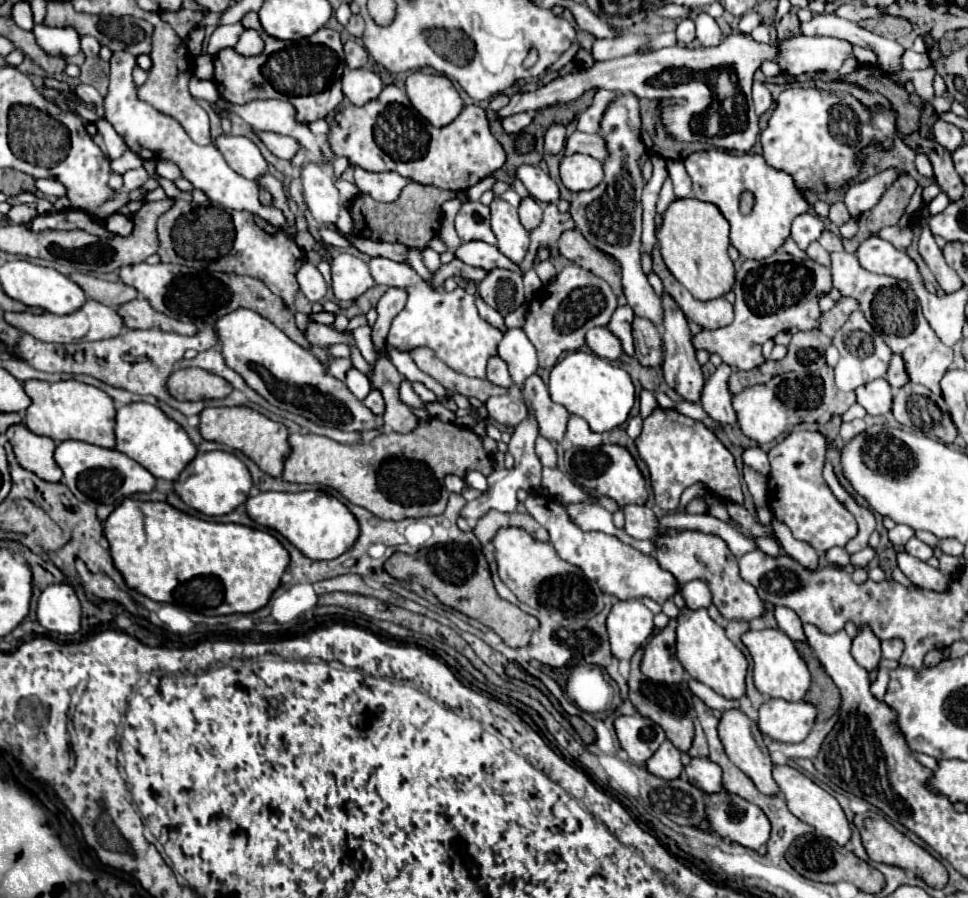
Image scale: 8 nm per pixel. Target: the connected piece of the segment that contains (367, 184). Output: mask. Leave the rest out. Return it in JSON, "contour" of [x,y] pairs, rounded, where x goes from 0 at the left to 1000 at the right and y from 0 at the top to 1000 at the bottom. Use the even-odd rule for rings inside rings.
{"contour":[[[372,185],[366,187],[368,207],[374,216],[384,218],[390,225],[407,225],[415,209],[421,205],[421,200],[409,192],[380,192]]]}

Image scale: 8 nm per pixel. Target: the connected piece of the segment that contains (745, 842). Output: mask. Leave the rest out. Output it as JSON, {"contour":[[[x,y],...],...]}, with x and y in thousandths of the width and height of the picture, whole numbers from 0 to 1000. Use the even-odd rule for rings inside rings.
{"contour":[[[750,880],[731,884],[731,915],[746,933],[762,938],[775,947],[783,947],[795,933],[795,915],[791,906],[777,893]]]}

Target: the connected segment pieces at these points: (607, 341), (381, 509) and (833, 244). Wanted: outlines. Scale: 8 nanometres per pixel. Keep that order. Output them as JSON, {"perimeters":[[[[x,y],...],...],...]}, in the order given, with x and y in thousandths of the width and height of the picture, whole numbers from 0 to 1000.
{"perimeters":[[[[628,365],[607,367],[605,383],[612,388],[614,394],[618,394],[622,399],[628,399],[628,401],[638,401],[645,394],[643,381]]],[[[455,465],[434,468],[432,474],[421,483],[397,481],[380,494],[351,494],[343,488],[329,483],[300,483],[302,503],[293,517],[291,532],[308,539],[335,539],[349,546],[357,557],[370,561],[384,572],[401,579],[452,575],[459,570],[463,559],[463,548],[459,543],[459,530],[471,528],[481,530],[486,523],[500,523],[504,517],[504,506],[494,483],[486,477],[471,474],[467,470],[457,470]]],[[[851,256],[851,261],[845,265],[845,269],[847,269],[855,281],[870,281],[870,278],[872,278],[868,263],[864,263],[864,261],[855,258],[855,256]]]]}

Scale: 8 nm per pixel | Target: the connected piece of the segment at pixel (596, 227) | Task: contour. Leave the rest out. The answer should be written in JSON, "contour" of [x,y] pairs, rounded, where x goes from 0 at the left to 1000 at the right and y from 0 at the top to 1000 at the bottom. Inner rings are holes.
{"contour":[[[651,102],[643,105],[632,118],[628,118],[624,127],[622,149],[628,158],[628,180],[624,180],[624,200],[607,212],[597,214],[589,225],[589,238],[595,247],[595,254],[601,263],[622,281],[634,285],[643,296],[643,321],[649,334],[649,341],[655,345],[657,352],[669,354],[676,363],[684,363],[686,345],[684,334],[678,330],[674,318],[669,316],[667,305],[661,296],[661,256],[663,256],[663,209],[665,200],[661,194],[661,185],[657,176],[667,169],[661,156],[661,125],[659,125],[659,109]]]}

